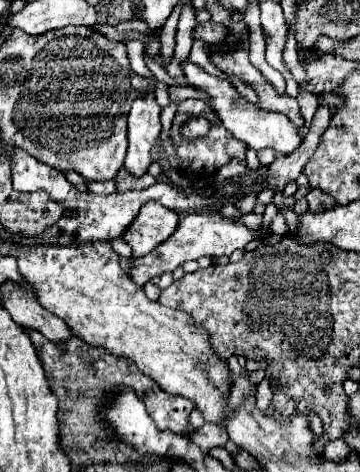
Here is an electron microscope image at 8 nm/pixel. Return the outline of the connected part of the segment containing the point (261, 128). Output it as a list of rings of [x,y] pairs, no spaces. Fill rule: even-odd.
[[[191,60],[181,62],[183,74],[189,82],[191,88],[205,92],[211,98],[211,106],[217,114],[217,118],[223,122],[223,126],[233,132],[233,136],[241,142],[245,142],[249,148],[253,150],[261,150],[261,148],[273,148],[275,152],[281,154],[289,154],[293,152],[301,140],[297,134],[297,126],[285,116],[285,114],[277,114],[277,112],[267,112],[267,110],[259,110],[255,104],[251,104],[243,94],[237,92],[237,88],[227,80],[227,78],[217,78],[207,74],[203,68],[199,68],[197,64],[193,64]]]

